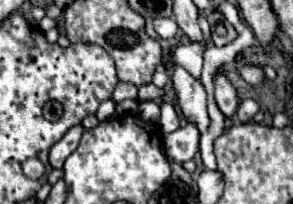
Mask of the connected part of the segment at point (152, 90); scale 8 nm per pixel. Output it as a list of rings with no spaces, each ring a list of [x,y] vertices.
[[[145,84],[139,88],[139,100],[159,100],[163,97],[164,91],[157,88],[155,84]]]

